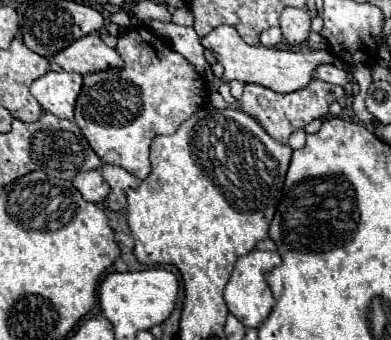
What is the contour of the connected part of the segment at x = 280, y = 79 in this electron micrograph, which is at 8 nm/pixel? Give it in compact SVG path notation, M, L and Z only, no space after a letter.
M219 26L213 32L209 32L205 38L201 38L201 46L211 50L219 64L225 68L222 81L213 81L209 84L212 91L217 91L224 82L239 80L241 84L259 84L265 88L271 88L273 92L295 92L303 86L307 86L313 80L313 70L319 64L331 64L335 60L333 54L317 50L317 52L291 52L291 50L277 50L277 48L265 48L265 46L249 46L241 40L235 28L231 26Z

